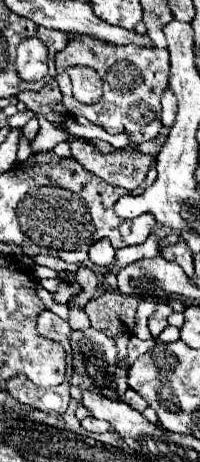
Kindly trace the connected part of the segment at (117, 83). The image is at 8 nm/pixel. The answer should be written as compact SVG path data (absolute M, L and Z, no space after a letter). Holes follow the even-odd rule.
M75 35L69 39L67 47L59 51L57 59L57 83L63 93L63 105L71 115L83 115L91 123L103 127L107 133L129 133L133 141L149 141L159 135L159 99L163 87L167 87L167 67L169 51L157 47L137 47L137 45L115 45L91 35ZM71 65L89 65L103 79L103 99L93 105L83 105L71 97L71 79L65 73Z

